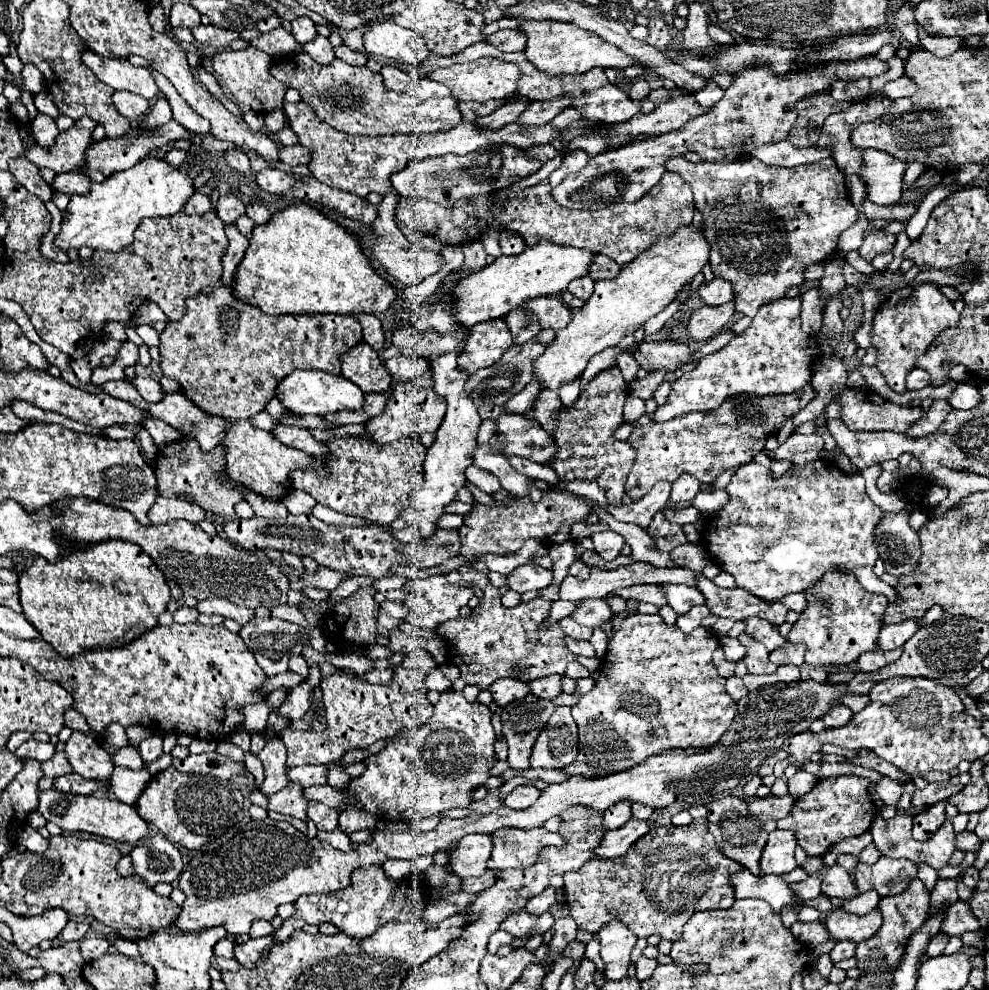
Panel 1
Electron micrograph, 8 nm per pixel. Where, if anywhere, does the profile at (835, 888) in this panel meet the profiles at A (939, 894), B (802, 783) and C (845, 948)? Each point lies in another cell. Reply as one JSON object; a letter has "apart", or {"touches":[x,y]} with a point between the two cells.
{"A":"apart","B":"apart","C":"apart"}

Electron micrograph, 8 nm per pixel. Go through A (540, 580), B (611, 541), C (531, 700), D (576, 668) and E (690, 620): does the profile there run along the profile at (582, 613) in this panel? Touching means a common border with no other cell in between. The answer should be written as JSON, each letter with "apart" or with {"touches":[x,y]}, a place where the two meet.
{"A":"apart","B":"apart","C":"apart","D":"apart","E":"apart"}

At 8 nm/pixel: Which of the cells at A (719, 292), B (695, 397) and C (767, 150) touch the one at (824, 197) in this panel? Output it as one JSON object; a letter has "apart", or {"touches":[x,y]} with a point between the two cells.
{"A":{"touches":[730,285]},"B":{"touches":[765,304]},"C":{"touches":[786,166]}}

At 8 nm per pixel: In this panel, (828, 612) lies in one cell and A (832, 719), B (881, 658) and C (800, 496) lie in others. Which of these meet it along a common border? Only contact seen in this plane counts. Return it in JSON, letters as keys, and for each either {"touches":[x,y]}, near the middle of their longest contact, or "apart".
{"A":"apart","B":{"touches":[866,652]},"C":{"touches":[855,579]}}

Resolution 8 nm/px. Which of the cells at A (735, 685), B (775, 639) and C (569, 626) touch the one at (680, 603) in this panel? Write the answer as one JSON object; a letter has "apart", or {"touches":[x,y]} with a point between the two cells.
{"A":"apart","B":"apart","C":"apart"}

